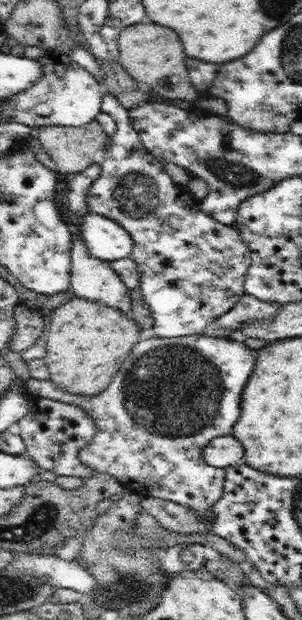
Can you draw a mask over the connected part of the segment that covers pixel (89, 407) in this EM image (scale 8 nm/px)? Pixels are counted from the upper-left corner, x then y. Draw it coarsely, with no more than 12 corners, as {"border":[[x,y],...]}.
{"border":[[146,334],[94,396],[96,421],[80,460],[213,527],[257,351]]}

